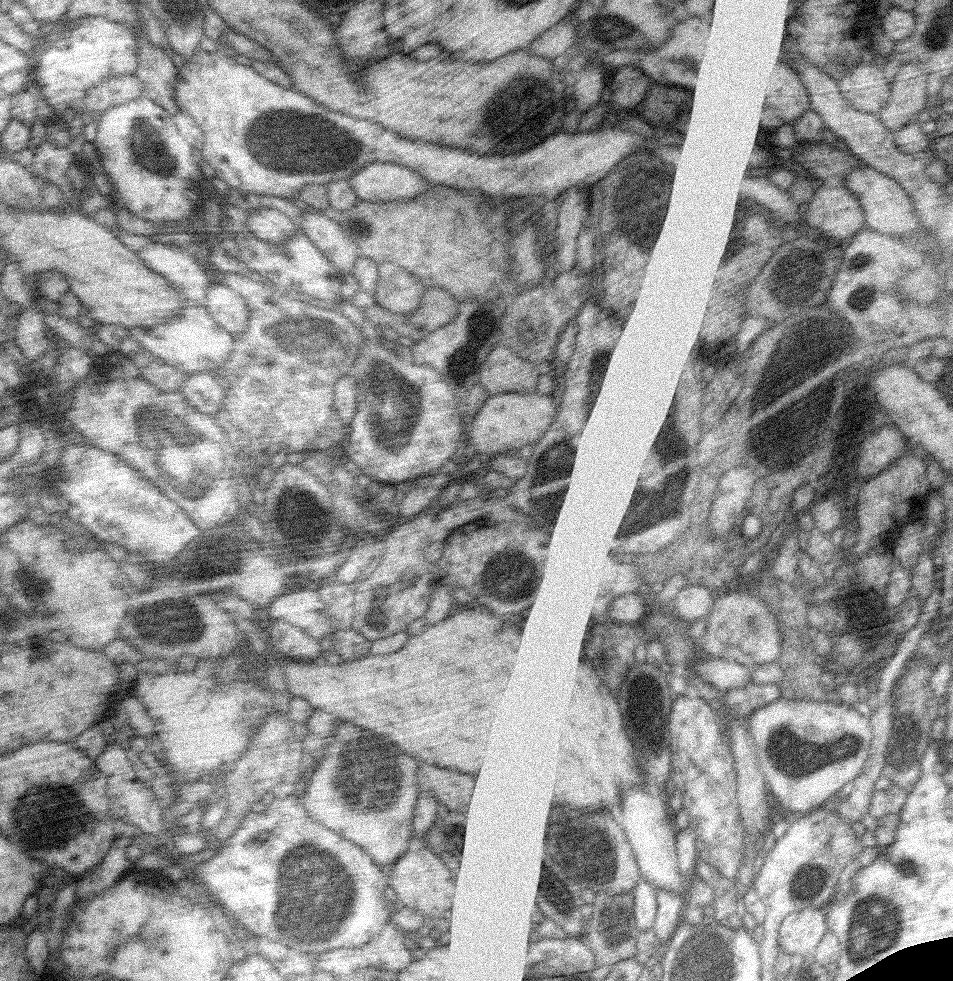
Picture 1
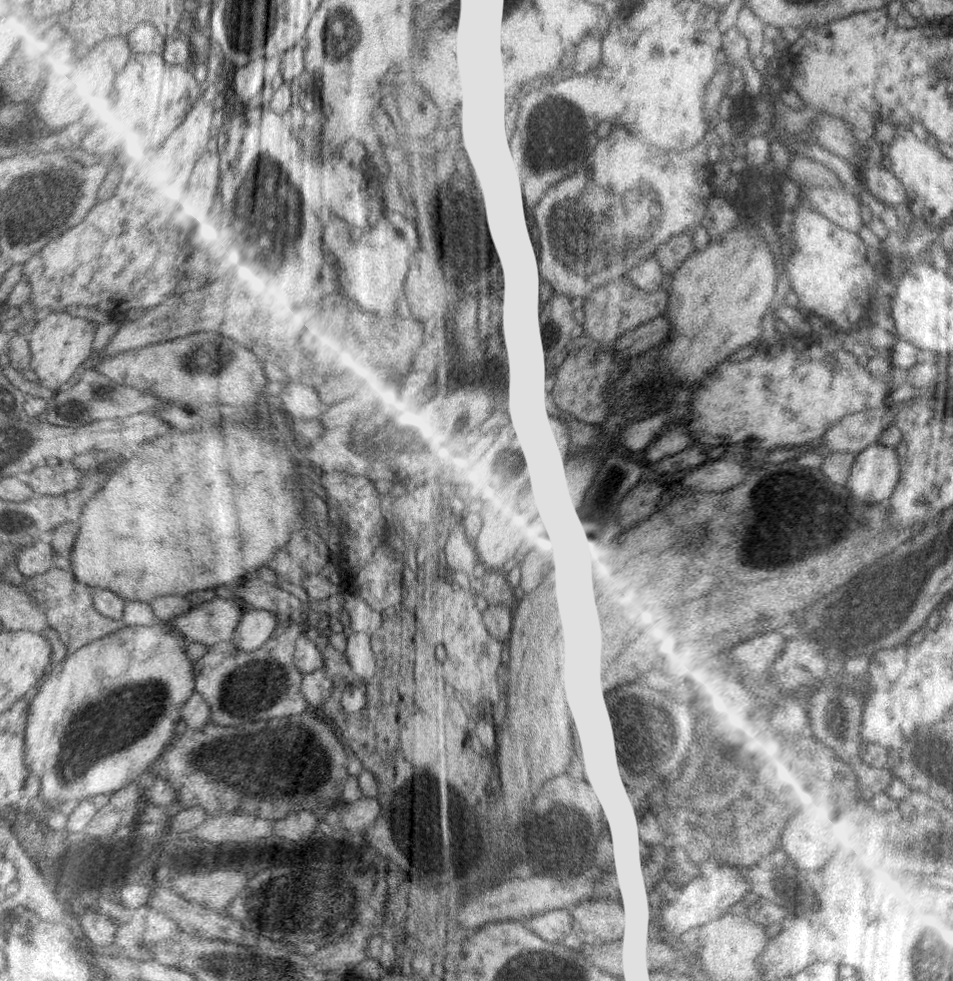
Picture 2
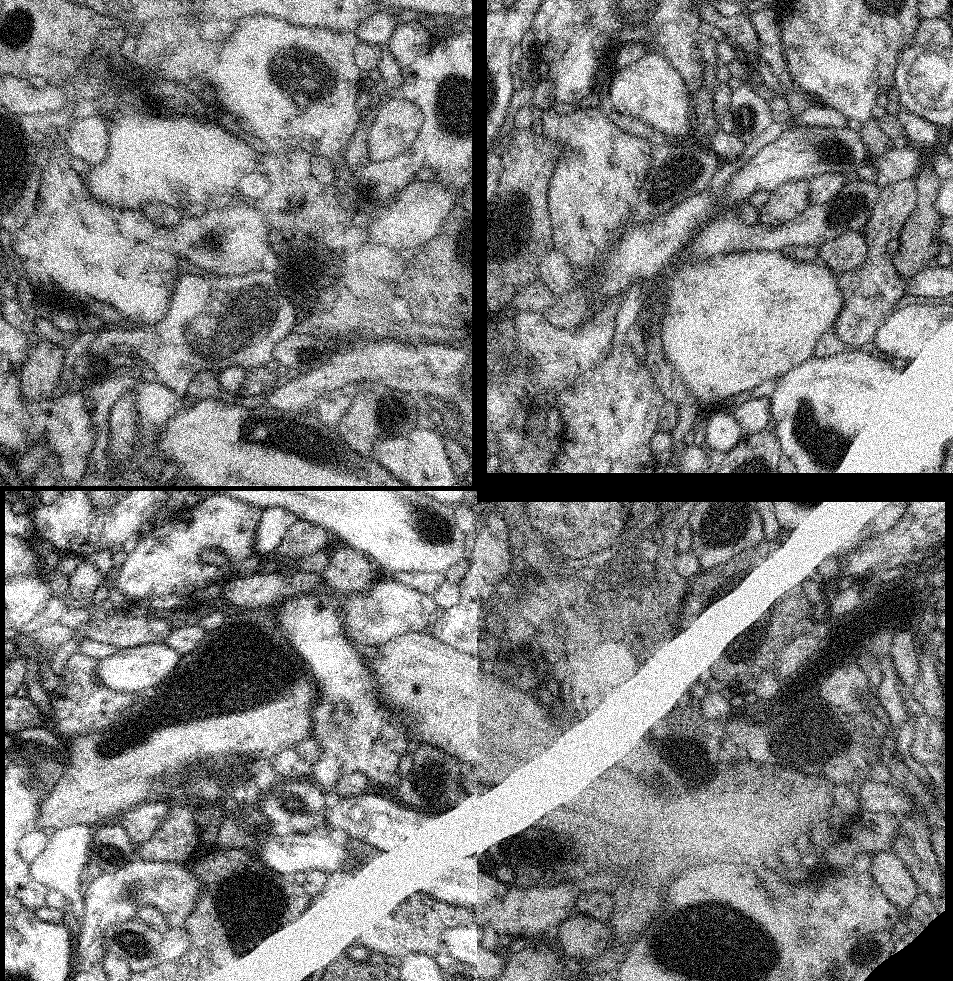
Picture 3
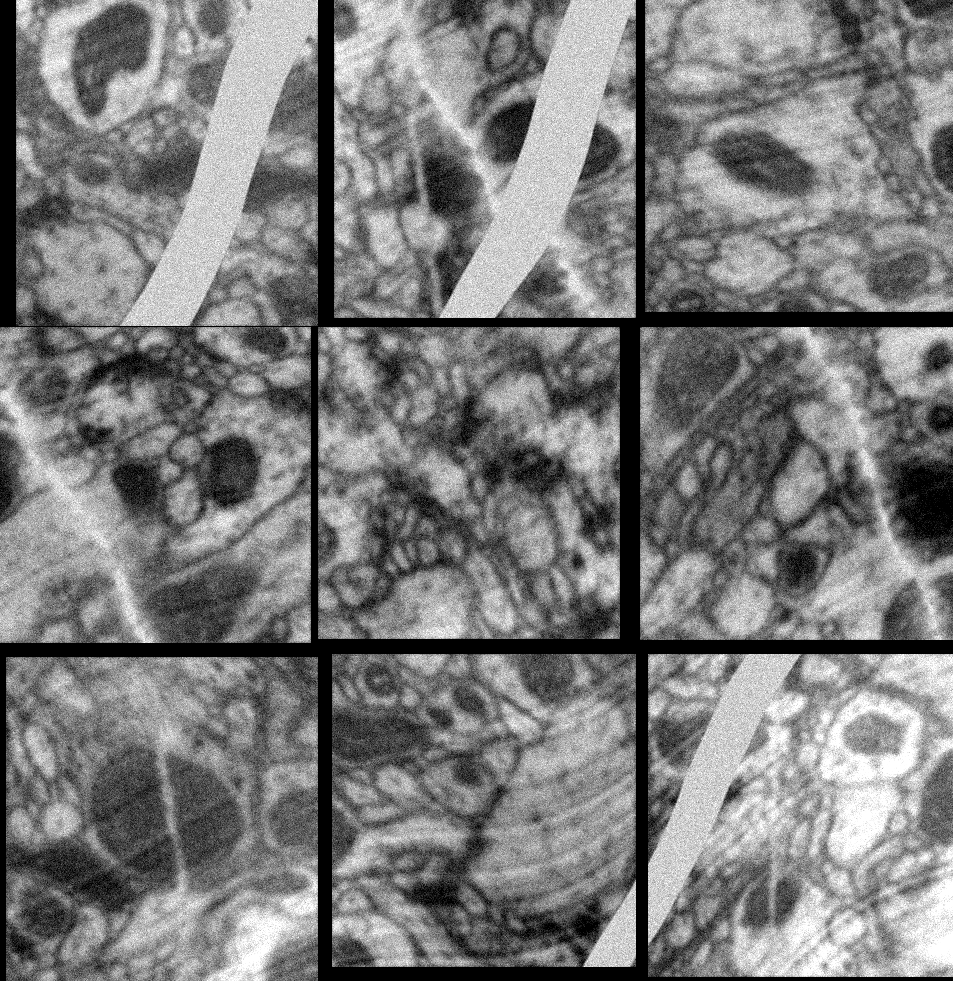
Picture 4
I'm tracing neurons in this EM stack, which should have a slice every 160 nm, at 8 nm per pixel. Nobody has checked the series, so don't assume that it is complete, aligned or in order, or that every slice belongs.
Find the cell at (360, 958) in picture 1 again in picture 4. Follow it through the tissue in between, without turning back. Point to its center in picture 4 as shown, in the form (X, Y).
(658, 211)

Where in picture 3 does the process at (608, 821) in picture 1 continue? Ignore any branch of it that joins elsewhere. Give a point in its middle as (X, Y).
(792, 199)

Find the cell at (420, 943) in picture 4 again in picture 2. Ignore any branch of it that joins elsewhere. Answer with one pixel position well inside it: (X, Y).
(10, 604)

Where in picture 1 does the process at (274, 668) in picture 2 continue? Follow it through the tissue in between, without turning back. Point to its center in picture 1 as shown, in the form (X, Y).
(742, 630)

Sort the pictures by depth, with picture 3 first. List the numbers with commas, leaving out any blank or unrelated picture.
3, 2, 4, 1

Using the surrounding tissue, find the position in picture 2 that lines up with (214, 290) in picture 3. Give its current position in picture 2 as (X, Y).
(593, 180)

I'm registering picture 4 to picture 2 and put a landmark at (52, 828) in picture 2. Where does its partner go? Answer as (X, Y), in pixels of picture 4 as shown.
(93, 140)

